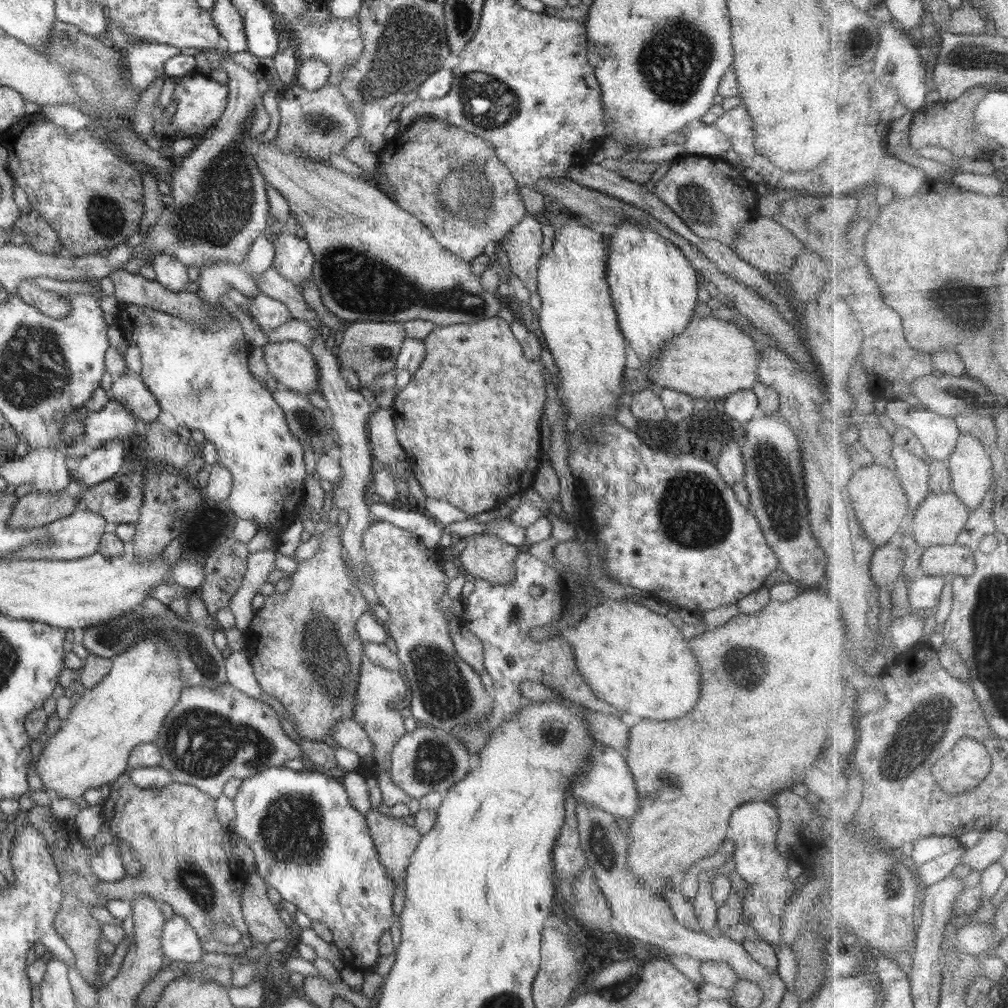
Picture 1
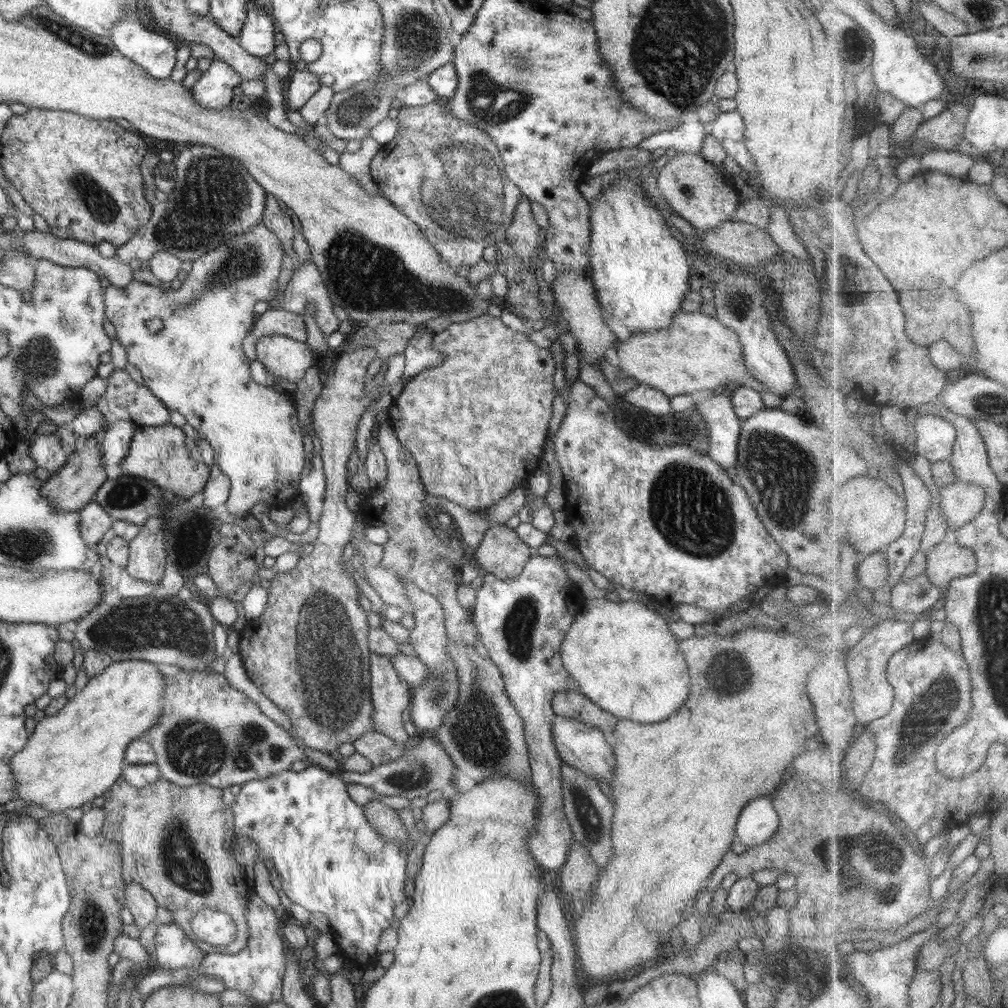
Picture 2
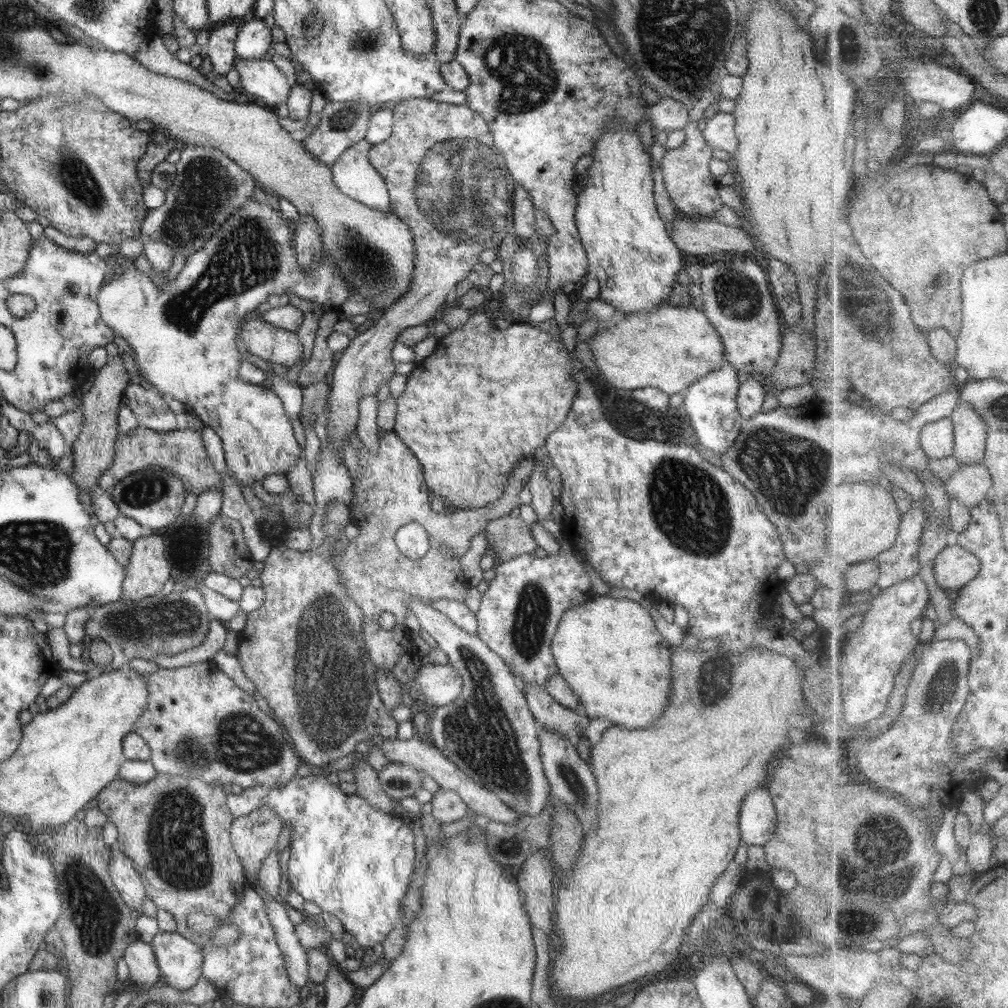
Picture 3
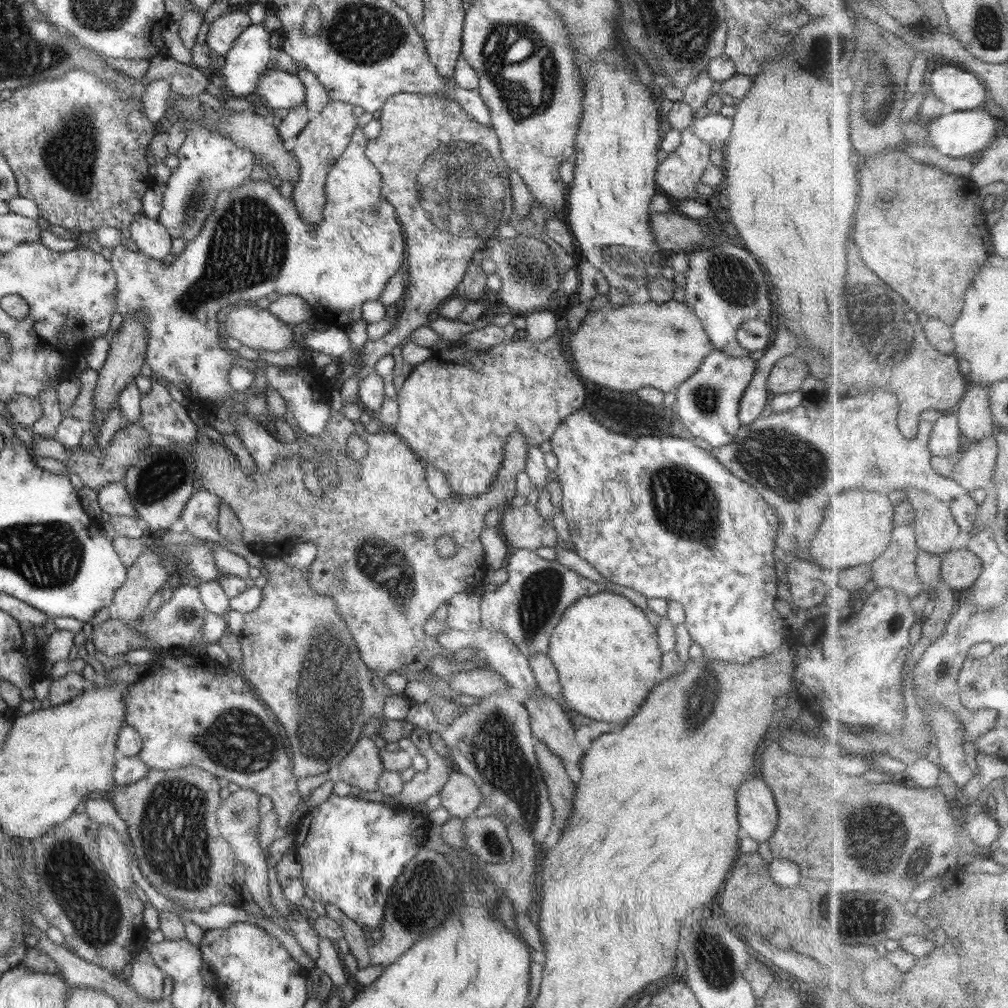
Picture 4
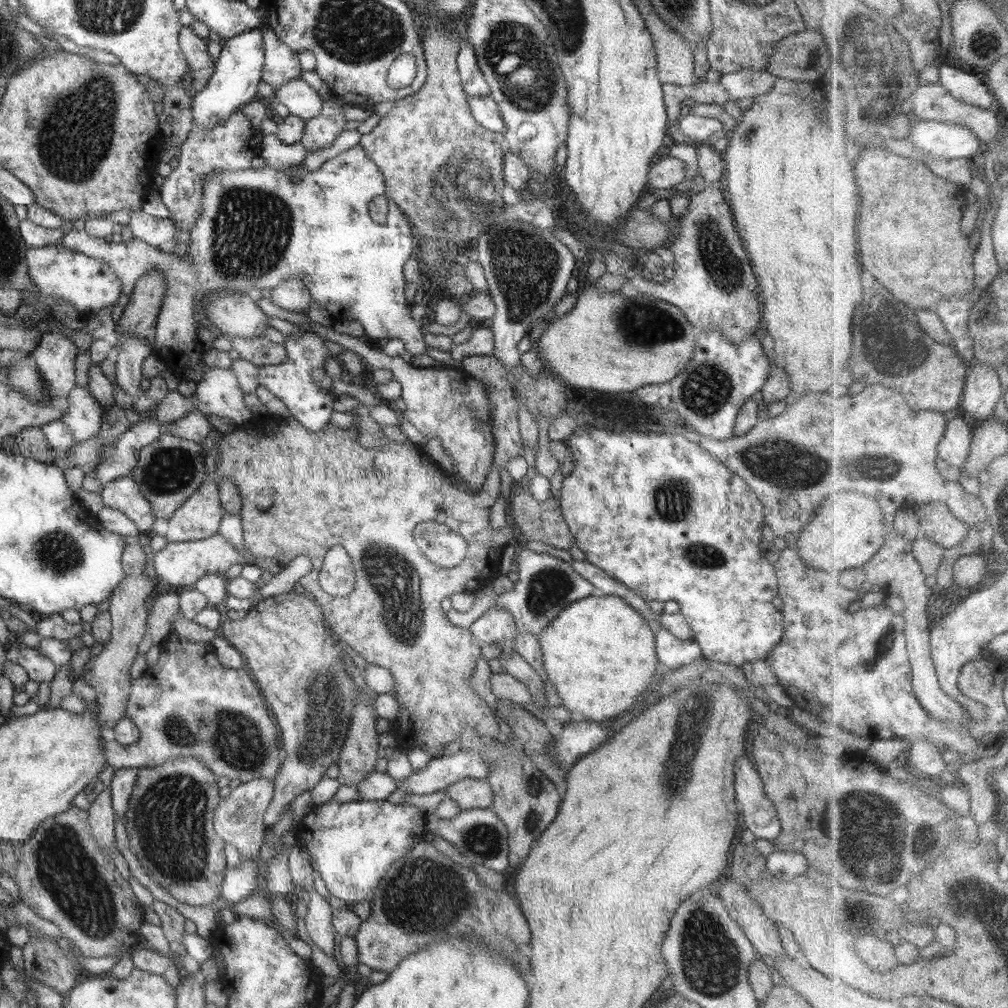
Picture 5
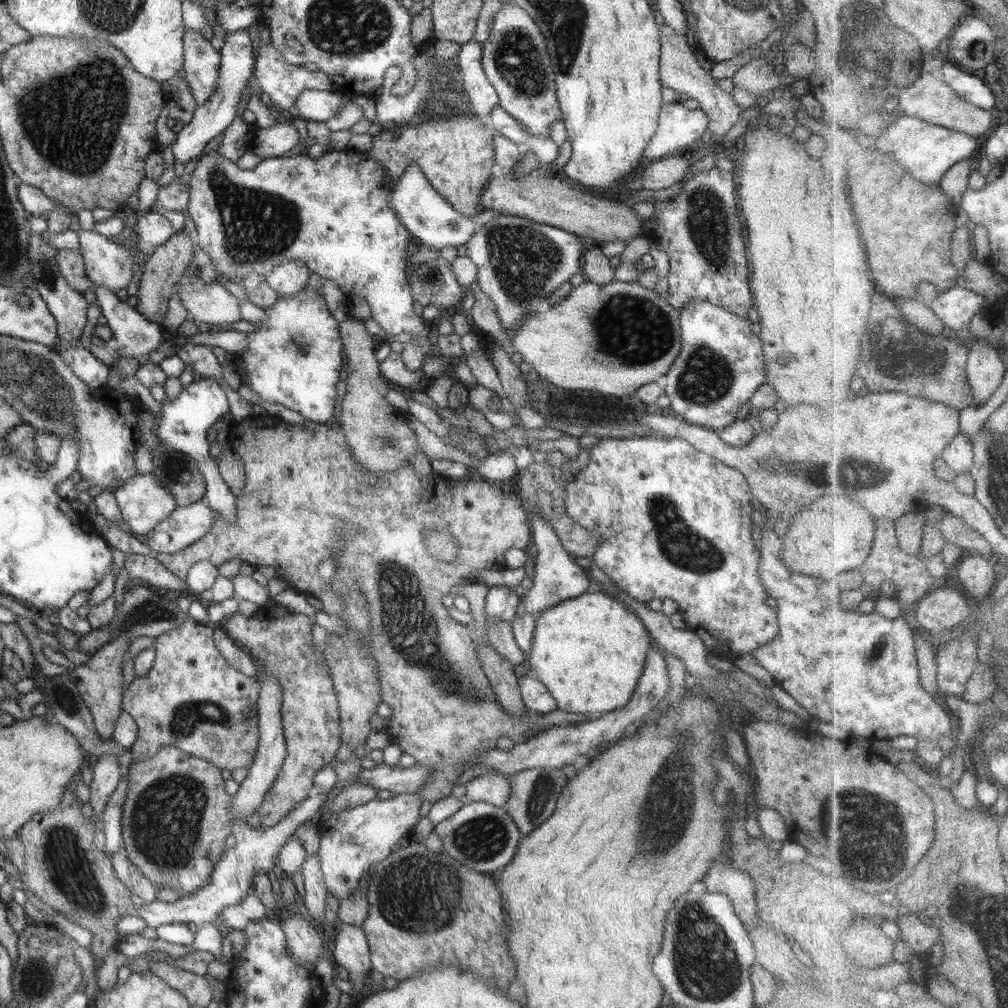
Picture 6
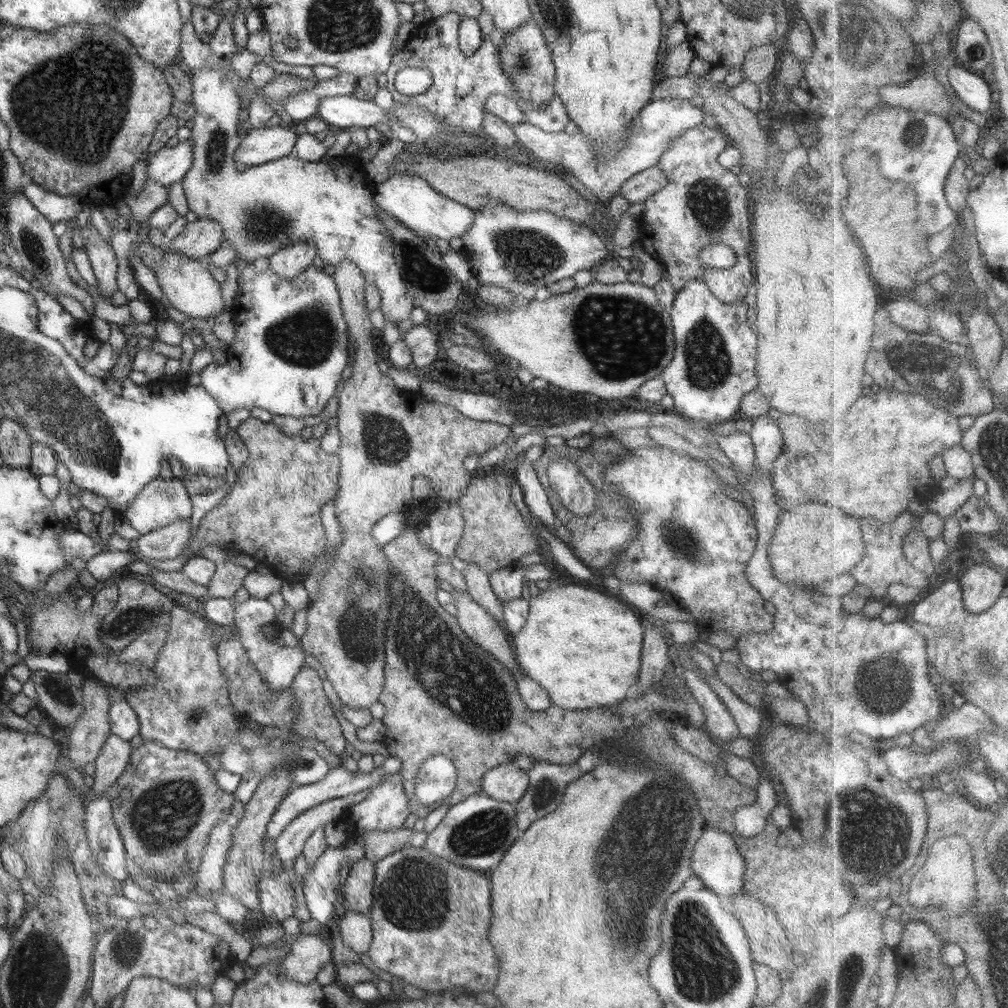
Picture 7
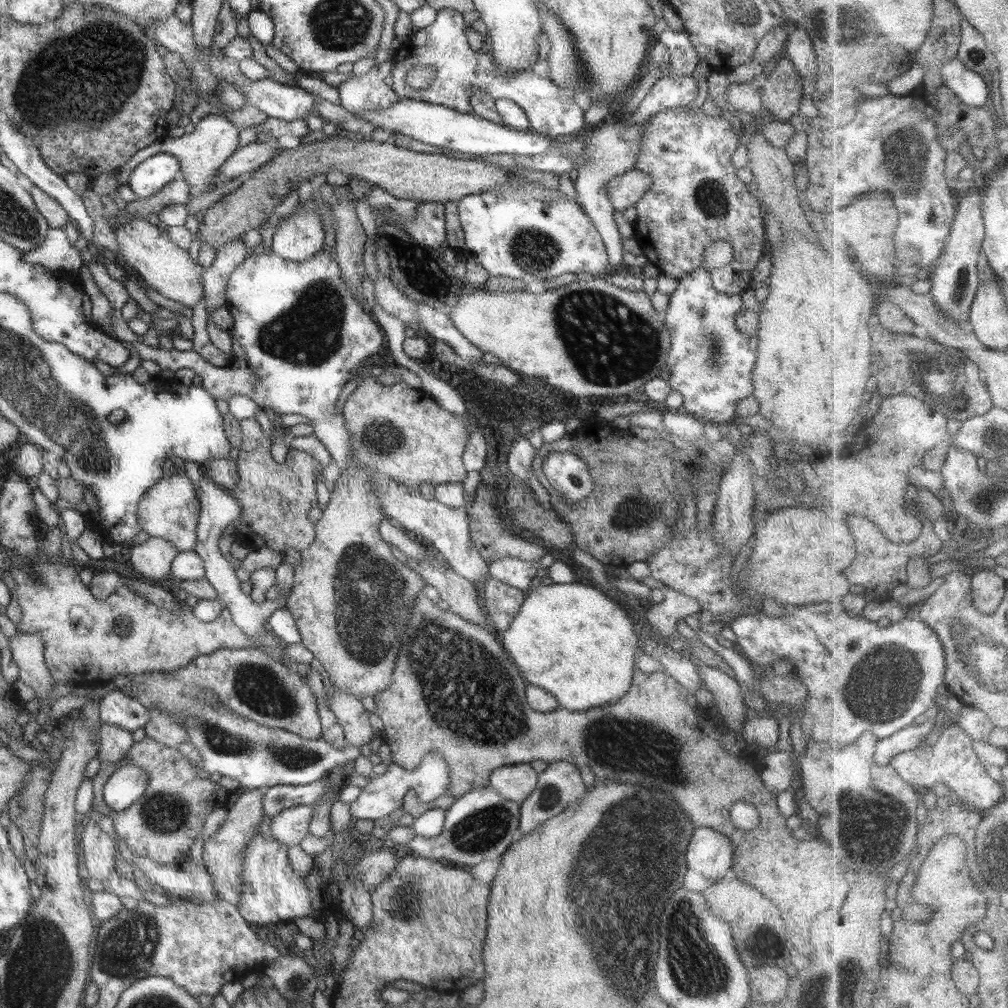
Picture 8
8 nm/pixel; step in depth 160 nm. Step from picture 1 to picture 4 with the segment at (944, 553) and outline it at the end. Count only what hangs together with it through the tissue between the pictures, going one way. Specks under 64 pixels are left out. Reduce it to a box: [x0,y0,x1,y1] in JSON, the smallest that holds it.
[943,549,985,590]

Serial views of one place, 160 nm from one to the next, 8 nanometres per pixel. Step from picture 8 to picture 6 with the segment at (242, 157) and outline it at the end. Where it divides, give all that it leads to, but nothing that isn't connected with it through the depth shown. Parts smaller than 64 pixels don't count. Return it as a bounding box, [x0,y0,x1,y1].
[250,123,300,157]

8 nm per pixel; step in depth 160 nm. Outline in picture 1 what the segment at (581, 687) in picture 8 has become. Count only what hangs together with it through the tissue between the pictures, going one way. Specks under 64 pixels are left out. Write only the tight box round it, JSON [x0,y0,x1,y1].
[565,599,701,720]

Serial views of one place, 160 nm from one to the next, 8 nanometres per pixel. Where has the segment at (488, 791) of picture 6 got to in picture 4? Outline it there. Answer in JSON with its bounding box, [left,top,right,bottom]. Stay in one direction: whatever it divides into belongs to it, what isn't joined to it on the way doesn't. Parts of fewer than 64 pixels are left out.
[440,771,485,819]

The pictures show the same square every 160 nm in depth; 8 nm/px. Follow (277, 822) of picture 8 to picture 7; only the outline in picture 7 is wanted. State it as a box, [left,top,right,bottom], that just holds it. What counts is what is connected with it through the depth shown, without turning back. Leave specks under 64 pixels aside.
[276,796,353,869]

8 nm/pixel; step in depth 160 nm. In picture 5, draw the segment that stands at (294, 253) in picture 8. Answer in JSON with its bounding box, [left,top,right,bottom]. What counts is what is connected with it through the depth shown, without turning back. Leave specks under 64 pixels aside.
[271,279,312,314]

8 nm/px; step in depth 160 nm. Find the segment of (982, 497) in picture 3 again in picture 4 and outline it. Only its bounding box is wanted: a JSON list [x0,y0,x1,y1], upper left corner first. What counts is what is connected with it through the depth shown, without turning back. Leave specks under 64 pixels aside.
[953,436,1001,492]

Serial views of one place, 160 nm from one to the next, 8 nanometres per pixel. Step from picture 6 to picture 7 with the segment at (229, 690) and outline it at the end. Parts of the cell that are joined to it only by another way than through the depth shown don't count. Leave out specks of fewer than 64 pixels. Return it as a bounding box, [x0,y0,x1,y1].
[126,603,243,760]

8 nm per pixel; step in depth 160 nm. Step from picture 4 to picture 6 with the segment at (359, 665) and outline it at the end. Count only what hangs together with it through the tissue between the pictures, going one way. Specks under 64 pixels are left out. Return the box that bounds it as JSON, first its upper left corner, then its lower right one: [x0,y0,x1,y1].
[221,603,342,827]

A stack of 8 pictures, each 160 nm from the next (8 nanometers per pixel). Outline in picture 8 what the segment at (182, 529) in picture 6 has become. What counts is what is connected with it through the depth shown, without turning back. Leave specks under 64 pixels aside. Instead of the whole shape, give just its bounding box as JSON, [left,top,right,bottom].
[130,537,179,583]

